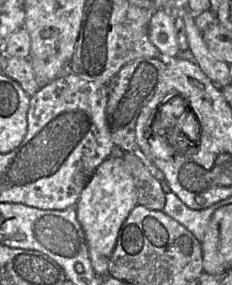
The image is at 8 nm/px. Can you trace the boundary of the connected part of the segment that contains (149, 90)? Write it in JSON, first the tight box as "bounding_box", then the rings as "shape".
{"bounding_box":[106,58,167,181],"shape":[[[139,58],[125,66],[107,83],[106,119],[112,141],[116,148],[135,155],[159,181],[165,180],[161,170],[154,166],[143,154],[136,142],[135,125],[142,108],[157,91],[162,76],[167,69],[167,59]]]}

